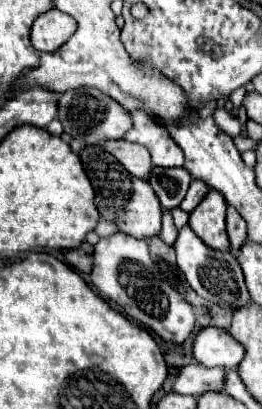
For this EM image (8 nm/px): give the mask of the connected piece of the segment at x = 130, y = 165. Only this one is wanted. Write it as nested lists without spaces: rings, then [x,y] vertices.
[[[118,139],[118,141],[106,141],[104,149],[108,149],[108,153],[112,153],[134,177],[140,177],[140,179],[150,177],[154,165],[148,149],[144,149],[142,145]]]

